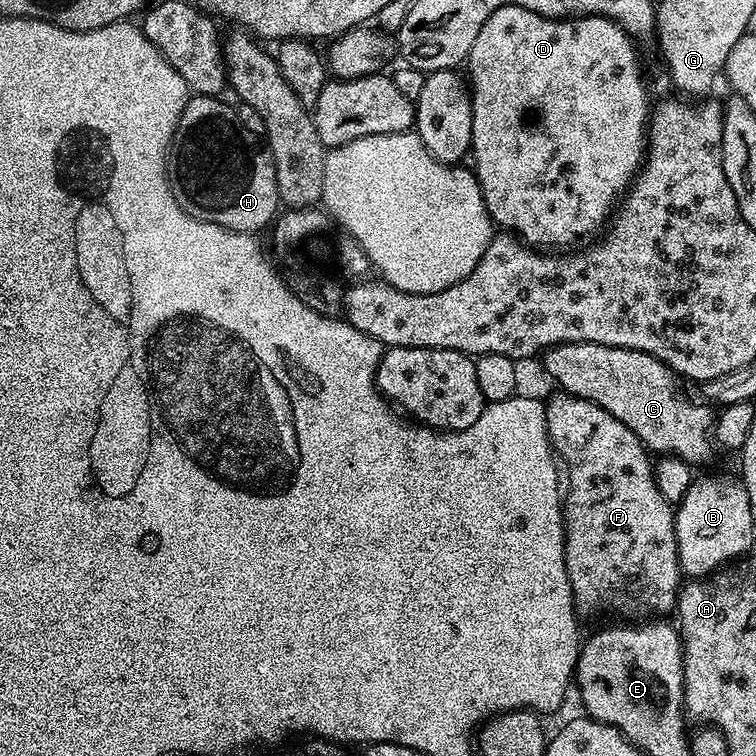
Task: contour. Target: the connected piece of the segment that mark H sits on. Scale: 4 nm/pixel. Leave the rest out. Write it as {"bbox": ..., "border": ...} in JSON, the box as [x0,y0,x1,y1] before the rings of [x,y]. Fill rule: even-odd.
{"bbox":[166,95,282,234],"border":[[[193,95],[188,103],[181,107],[180,121],[172,133],[171,144],[167,145],[166,148],[166,157],[168,160],[168,179],[166,183],[170,186],[172,198],[178,202],[178,206],[183,215],[198,218],[201,224],[217,224],[218,226],[222,226],[225,232],[243,232],[245,234],[260,232],[268,223],[269,227],[277,219],[278,213],[282,208],[272,153],[268,151],[267,147],[261,143],[257,136],[250,134],[250,130],[246,130],[246,126],[242,126],[242,122],[236,117],[235,107],[231,103],[229,105],[223,104],[222,101],[223,99],[215,96]]]}

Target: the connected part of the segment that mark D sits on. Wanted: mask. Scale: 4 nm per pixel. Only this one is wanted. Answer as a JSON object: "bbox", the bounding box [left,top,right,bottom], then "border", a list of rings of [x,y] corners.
{"bbox":[466,5,650,250],"border":[[[504,5],[490,14],[490,18],[483,23],[474,46],[470,48],[466,59],[466,67],[468,66],[466,76],[470,81],[472,94],[470,160],[473,160],[471,163],[474,165],[474,175],[480,184],[482,198],[486,202],[486,210],[493,225],[500,227],[501,224],[504,227],[501,229],[519,236],[525,244],[540,250],[572,250],[581,242],[591,241],[597,234],[605,231],[618,201],[632,187],[632,182],[636,179],[636,173],[639,172],[646,155],[650,103],[648,104],[648,88],[644,85],[644,72],[640,69],[640,56],[636,53],[636,46],[637,41],[608,16],[548,19],[532,10],[514,5]]]}

